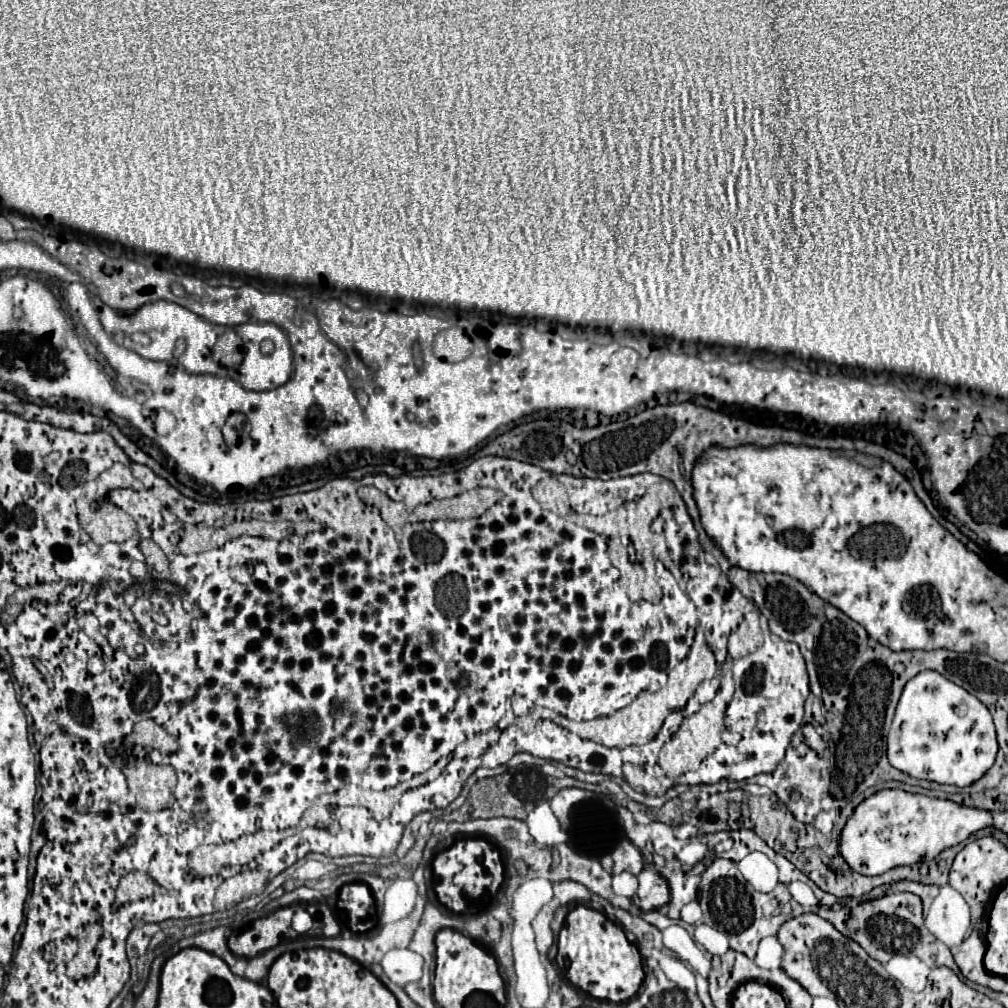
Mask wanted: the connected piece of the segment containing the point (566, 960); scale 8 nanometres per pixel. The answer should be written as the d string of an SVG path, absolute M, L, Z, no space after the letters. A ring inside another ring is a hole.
M575 906L559 932L557 940L557 966L563 976L583 992L593 998L611 1000L611 1002L627 1002L639 990L645 972L641 964L641 954L635 944L631 944L623 932L623 928L611 920L607 920L601 912Z

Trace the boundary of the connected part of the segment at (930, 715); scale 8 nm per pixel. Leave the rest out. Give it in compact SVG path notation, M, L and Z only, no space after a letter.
M923 670L905 684L887 736L891 766L913 778L969 786L993 766L995 754L997 738L993 718L979 698L935 670Z

